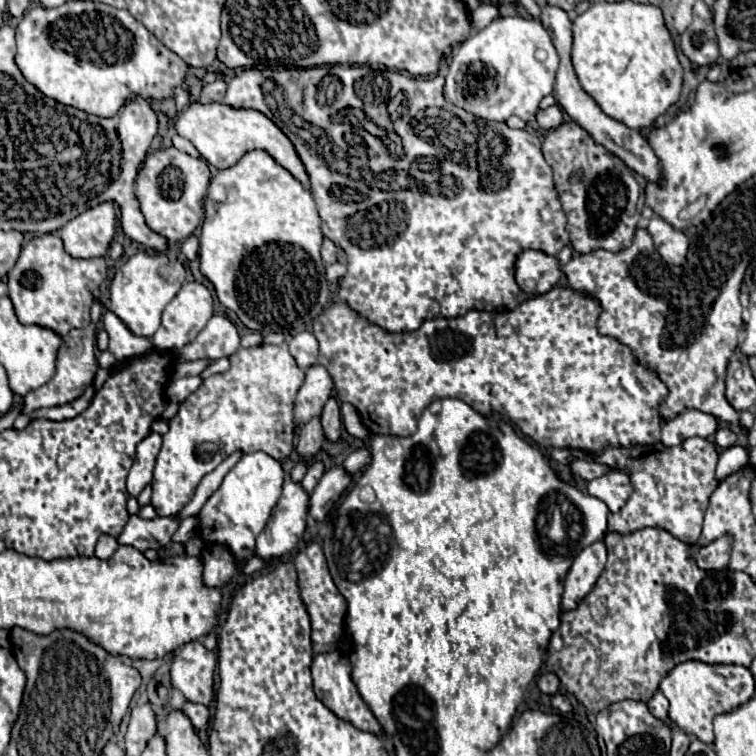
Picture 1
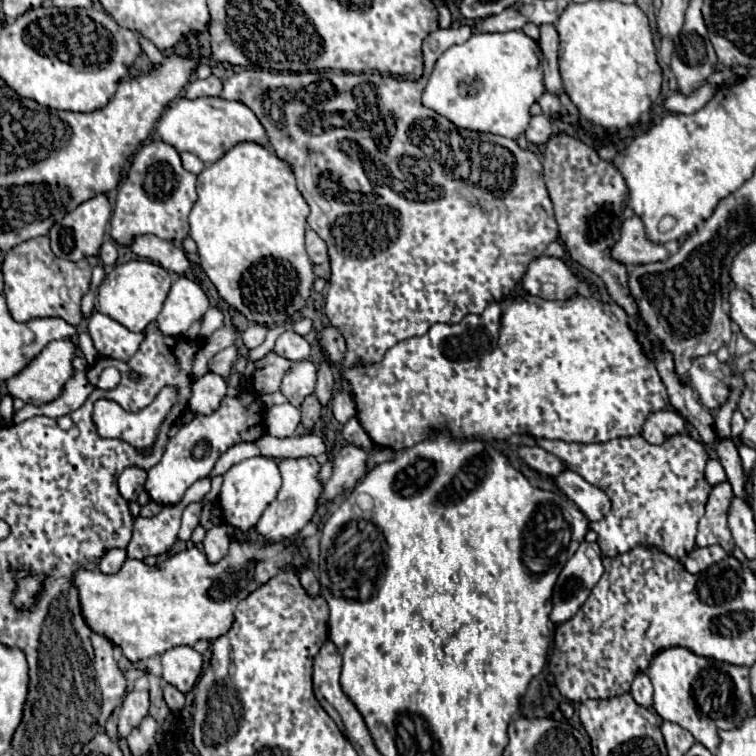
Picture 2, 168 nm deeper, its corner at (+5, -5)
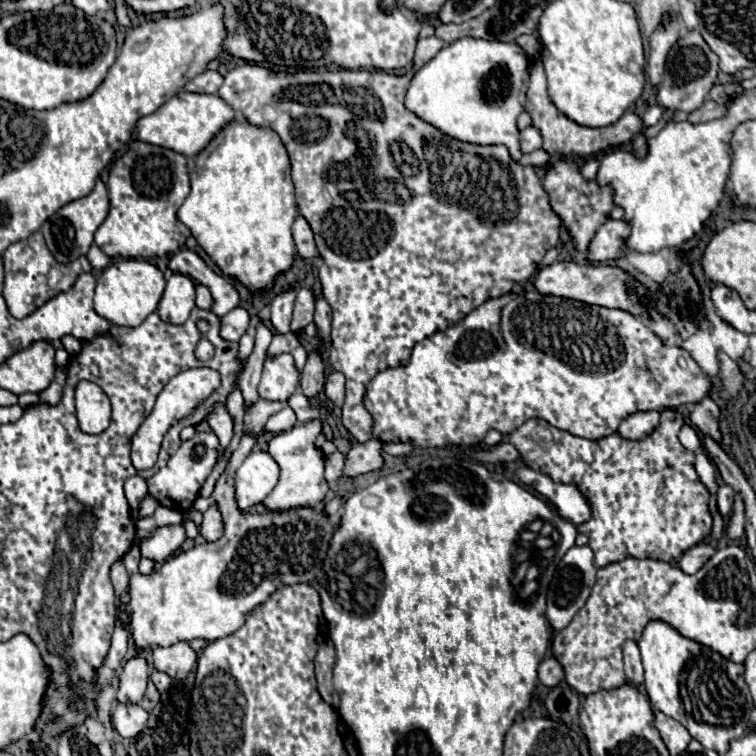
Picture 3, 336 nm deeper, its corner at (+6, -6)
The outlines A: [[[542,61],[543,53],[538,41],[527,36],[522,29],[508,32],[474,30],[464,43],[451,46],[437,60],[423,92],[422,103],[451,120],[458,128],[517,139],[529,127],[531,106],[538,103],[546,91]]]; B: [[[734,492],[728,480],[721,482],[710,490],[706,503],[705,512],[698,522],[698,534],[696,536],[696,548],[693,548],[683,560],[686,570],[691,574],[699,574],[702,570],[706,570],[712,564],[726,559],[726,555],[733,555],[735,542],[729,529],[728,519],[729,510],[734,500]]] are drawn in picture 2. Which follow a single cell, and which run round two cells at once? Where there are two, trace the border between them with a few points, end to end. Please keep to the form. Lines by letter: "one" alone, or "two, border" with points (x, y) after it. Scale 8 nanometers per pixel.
A: one
B: two, border (696, 547), (717, 544), (726, 554)

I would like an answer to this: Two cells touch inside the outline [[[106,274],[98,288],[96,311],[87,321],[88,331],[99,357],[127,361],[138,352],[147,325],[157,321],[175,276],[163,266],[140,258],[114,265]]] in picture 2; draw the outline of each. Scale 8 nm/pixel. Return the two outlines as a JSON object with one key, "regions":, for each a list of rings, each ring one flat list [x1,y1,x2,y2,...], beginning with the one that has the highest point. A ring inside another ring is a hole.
{"regions":[[[140,258,114,265,106,274,98,288,96,311,120,322,132,332,144,333,147,325,157,321,175,276,163,266]],[[98,311,93,312,87,323,95,349,102,358,127,361,138,352,145,339,144,333,132,332]]]}

